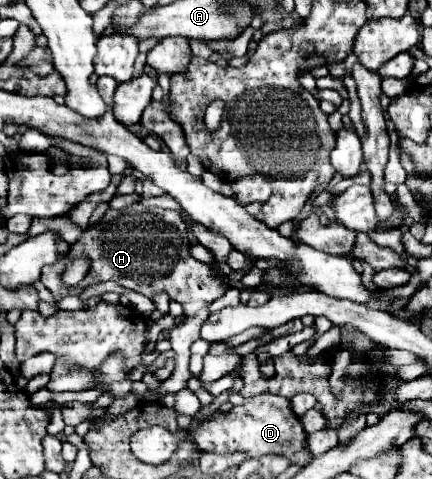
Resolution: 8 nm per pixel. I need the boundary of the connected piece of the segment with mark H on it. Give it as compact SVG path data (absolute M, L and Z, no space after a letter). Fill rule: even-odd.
M166 222L164 228L130 228L130 226L110 226L110 228L90 228L86 230L76 244L70 246L68 254L62 256L58 262L54 262L54 266L44 266L42 268L42 284L52 292L54 300L60 300L64 296L72 296L78 294L78 286L76 288L68 288L62 282L62 272L66 270L68 262L80 256L86 256L92 266L90 272L86 274L86 278L80 282L82 288L86 286L94 286L98 282L106 282L106 280L114 280L120 286L122 284L138 284L146 282L146 278L150 278L150 290L142 290L144 296L152 298L158 292L168 292L172 300L180 302L184 306L184 322L169 332L170 344L172 350L176 352L176 368L172 372L172 376L164 382L160 382L160 388L148 388L148 400L156 402L166 394L176 394L178 390L182 390L186 386L186 382L190 380L190 370L188 370L188 360L190 360L190 346L200 338L200 329L202 324L208 318L208 306L220 298L230 286L222 280L220 272L204 262L198 262L190 256L188 246L182 244L178 246L178 254L172 254L172 244L156 244L156 242L142 242L142 240L176 240L174 236L174 228L178 222ZM116 234L116 236L114 236ZM212 288L216 288L216 298L212 298Z

